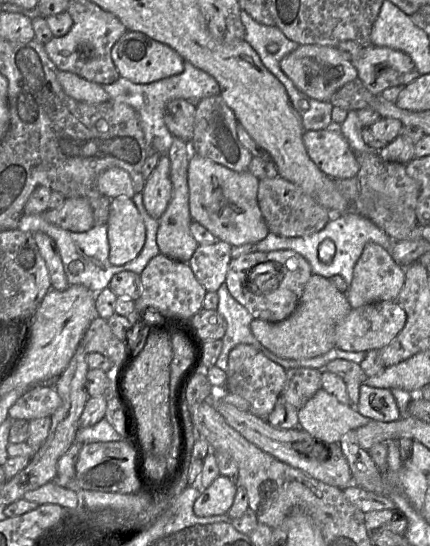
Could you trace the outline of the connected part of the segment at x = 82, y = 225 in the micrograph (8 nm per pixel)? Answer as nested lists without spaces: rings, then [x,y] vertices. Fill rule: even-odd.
[[[68,198],[60,208],[48,209],[43,213],[53,225],[71,232],[86,232],[94,226],[94,215],[85,198]]]

